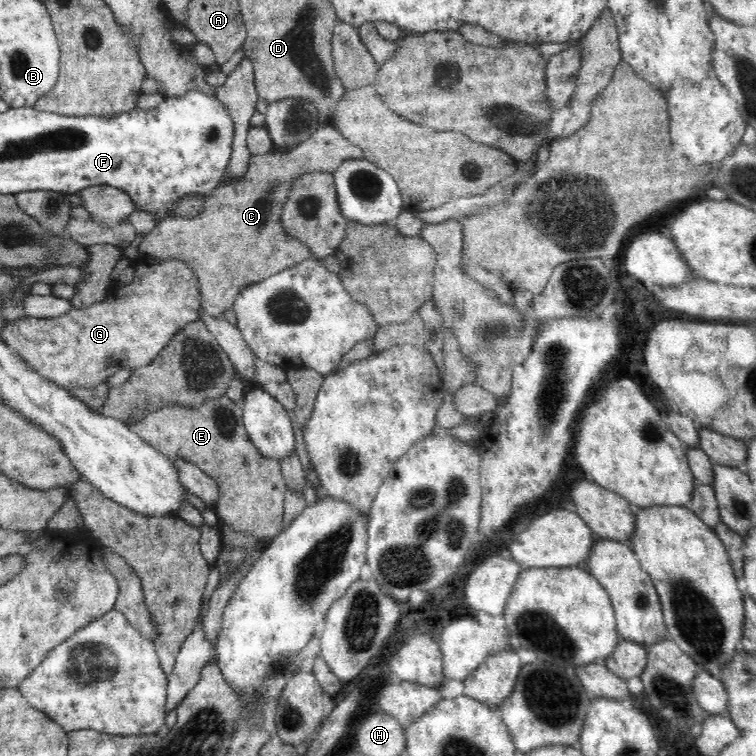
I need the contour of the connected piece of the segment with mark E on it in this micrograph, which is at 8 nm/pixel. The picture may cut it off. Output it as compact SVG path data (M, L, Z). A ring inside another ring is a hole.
M224 394L204 400L198 410L168 404L129 425L129 429L170 459L179 458L199 466L220 489L220 498L214 508L218 518L236 532L267 541L281 532L287 487L281 461L260 454L252 444L242 418L242 406Z

